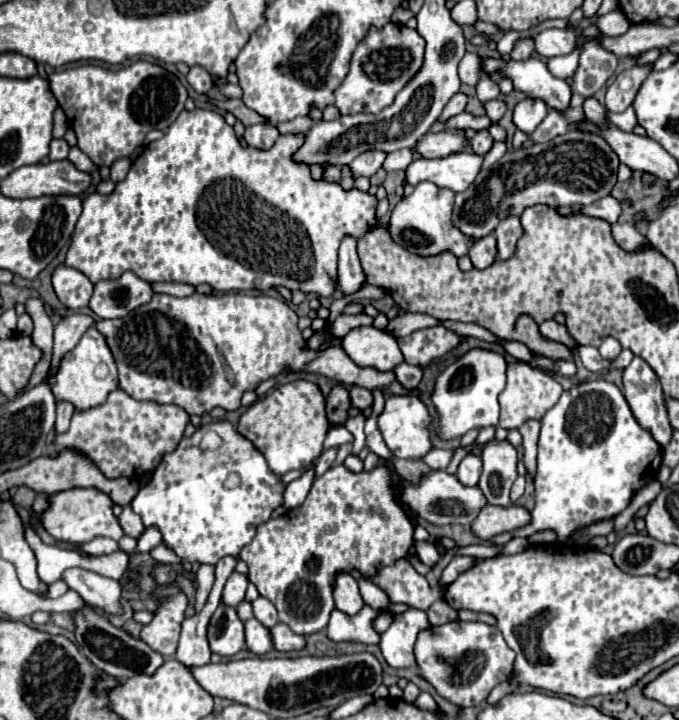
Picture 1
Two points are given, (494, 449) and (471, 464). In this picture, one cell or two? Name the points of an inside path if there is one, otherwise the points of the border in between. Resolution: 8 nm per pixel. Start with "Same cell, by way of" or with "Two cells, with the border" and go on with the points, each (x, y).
Two cells, with the border (478, 485), (479, 478), (482, 474), (483, 469), (483, 461), (481, 454)

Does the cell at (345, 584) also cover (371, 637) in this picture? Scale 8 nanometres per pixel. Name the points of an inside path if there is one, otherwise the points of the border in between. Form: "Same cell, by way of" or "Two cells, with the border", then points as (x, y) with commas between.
Two cells, with the border (336, 609), (353, 617), (355, 616), (355, 614), (359, 614), (359, 612), (363, 609), (363, 606), (366, 605)

